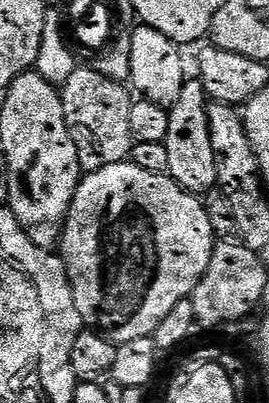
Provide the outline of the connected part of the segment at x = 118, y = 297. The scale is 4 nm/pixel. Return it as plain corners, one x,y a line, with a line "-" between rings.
132,162
124,164
112,164
103,166
103,170
95,170
82,175
81,183
75,190
75,198
69,207
69,216
65,219
65,229
61,232
61,243
59,245
59,255
65,261
65,269
69,275
69,285
75,298
75,310
79,310
82,325
86,329
100,332
113,344
118,345
123,342
135,342
135,338
152,336
154,330
167,318
169,311
179,302
192,297
195,286
203,278
207,266
211,262
215,237
211,230
211,222
207,222
205,205
196,195
190,194
185,189
179,187
169,176
159,174
147,174
147,170
139,170

